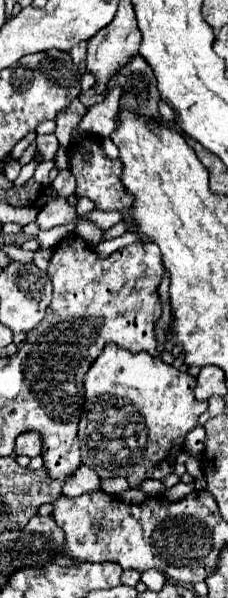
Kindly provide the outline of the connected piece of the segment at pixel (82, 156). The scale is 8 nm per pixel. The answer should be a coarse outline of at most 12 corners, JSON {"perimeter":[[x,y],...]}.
{"perimeter":[[98,137],[70,145],[76,195],[100,211],[132,205],[120,173]]}

